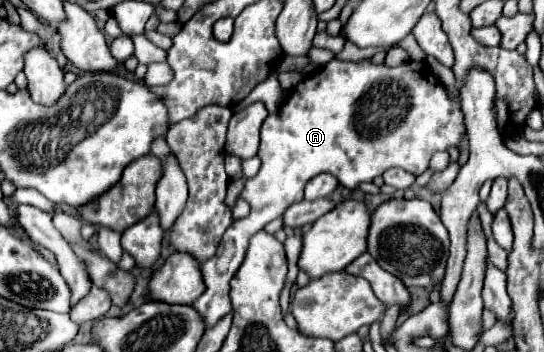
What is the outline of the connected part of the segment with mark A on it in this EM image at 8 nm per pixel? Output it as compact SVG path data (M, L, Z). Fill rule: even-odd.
M330 60L322 70L312 72L306 80L302 80L288 96L288 102L280 106L276 116L268 116L260 130L260 148L258 158L262 160L260 172L246 180L242 190L242 198L250 204L250 214L238 222L234 222L226 232L218 246L216 256L202 264L202 278L206 284L206 292L192 304L194 310L202 316L206 330L210 330L224 314L228 314L228 290L230 278L236 274L240 262L244 260L248 240L252 234L262 230L270 220L284 214L284 210L302 200L304 184L320 172L328 172L346 188L356 188L360 182L372 182L376 176L382 176L388 168L404 168L414 176L420 176L430 158L436 152L448 152L450 148L458 148L466 134L464 114L458 102L450 102L446 88L430 74L424 62L404 62L396 68L388 68L384 64L362 62L344 62Z

